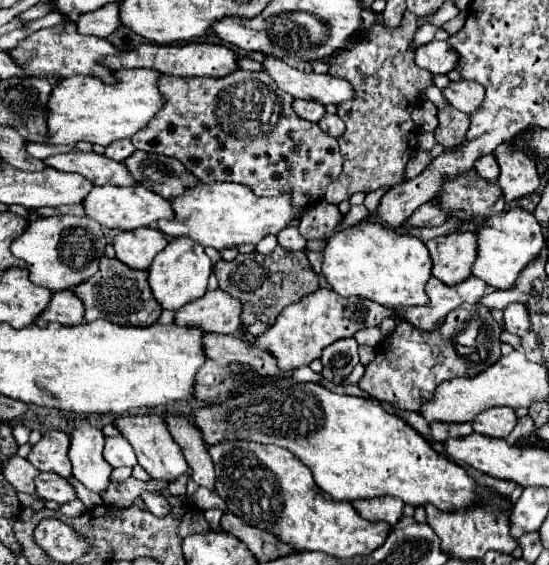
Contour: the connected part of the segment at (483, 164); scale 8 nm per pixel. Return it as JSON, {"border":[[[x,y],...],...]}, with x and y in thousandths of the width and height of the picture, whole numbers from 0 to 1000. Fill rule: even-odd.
{"border":[[[882,274],[863,288],[867,303],[874,303],[874,310],[882,310],[882,317],[889,320],[903,320],[907,317],[907,288],[900,274]]]}

